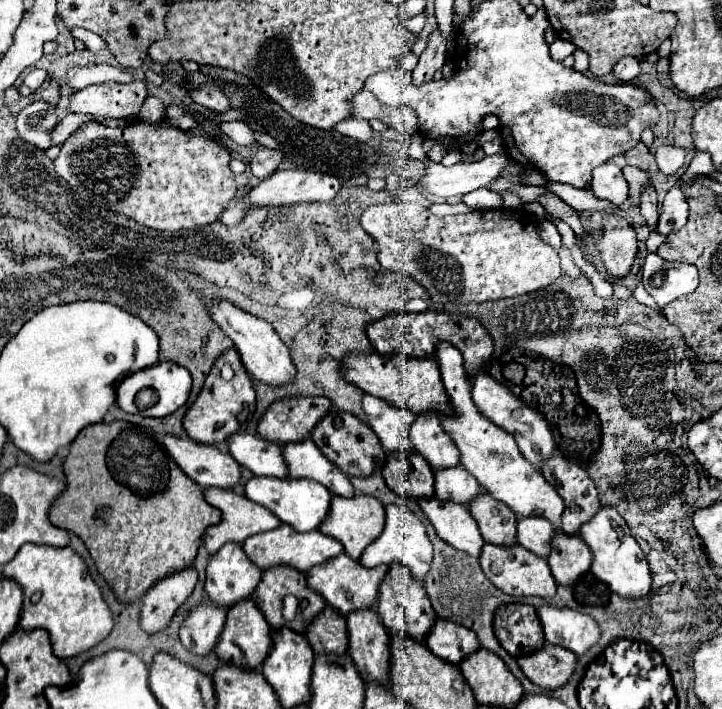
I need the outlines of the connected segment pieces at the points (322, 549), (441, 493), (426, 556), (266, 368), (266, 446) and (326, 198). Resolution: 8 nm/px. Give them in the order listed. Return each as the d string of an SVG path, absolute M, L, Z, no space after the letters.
M280 524L274 530L254 534L250 538L246 538L242 548L248 554L248 558L254 564L258 564L262 570L266 570L270 566L278 566L278 564L290 564L290 566L298 568L300 572L308 572L312 566L322 564L328 558L334 558L344 550L342 544L338 544L336 538L330 538L330 536L322 534L320 530L310 530L310 534L298 534L294 528L290 528L286 524Z
M454 466L450 470L436 470L434 480L436 480L434 494L440 500L470 504L482 492L476 478L464 466Z
M392 502L390 506L386 506L386 524L384 524L382 534L370 546L366 546L366 550L360 556L360 562L366 568L374 568L380 564L390 566L396 560L404 562L410 568L412 576L418 578L420 582L424 582L424 576L428 574L430 564L432 564L432 544L426 536L426 530L424 530L424 524L420 522L420 518L410 508L398 506Z
M220 298L206 300L206 310L210 312L212 320L232 338L232 342L234 342L240 358L242 358L242 364L246 366L246 372L252 378L266 382L270 386L280 386L280 384L290 382L290 378L294 378L296 368L290 360L290 350L280 340L276 330L264 318L248 314L248 312L240 310L238 306L232 306L230 300L220 300Z
M232 434L228 440L228 450L240 466L246 466L254 476L274 476L286 478L288 468L282 458L282 448L254 434Z
M276 170L272 176L264 178L252 192L248 194L246 202L236 202L236 206L224 210L222 222L226 226L234 226L242 220L244 210L250 206L290 206L298 202L330 202L338 190L340 190L340 180L326 174L326 172L316 172L316 170Z

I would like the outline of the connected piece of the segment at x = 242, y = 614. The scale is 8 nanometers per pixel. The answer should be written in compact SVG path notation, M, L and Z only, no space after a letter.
M246 598L246 602L238 602L238 606L234 606L234 610L228 610L224 630L222 630L218 646L214 650L216 650L218 658L224 662L232 662L232 664L238 664L244 668L258 668L270 652L270 646L272 646L270 632L272 630L270 630L270 626L266 626L266 618L262 618L262 612L258 610L258 606L254 606L254 600Z

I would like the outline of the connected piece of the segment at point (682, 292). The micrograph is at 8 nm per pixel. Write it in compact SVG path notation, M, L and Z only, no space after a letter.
M648 254L642 266L642 284L660 308L668 302L692 294L698 288L698 270L694 264L668 262L658 254Z

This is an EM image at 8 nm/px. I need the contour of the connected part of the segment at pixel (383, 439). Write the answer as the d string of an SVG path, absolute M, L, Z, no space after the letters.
M370 394L362 396L362 410L386 452L410 448L410 424L414 422L414 414L410 410L392 406L390 402Z

